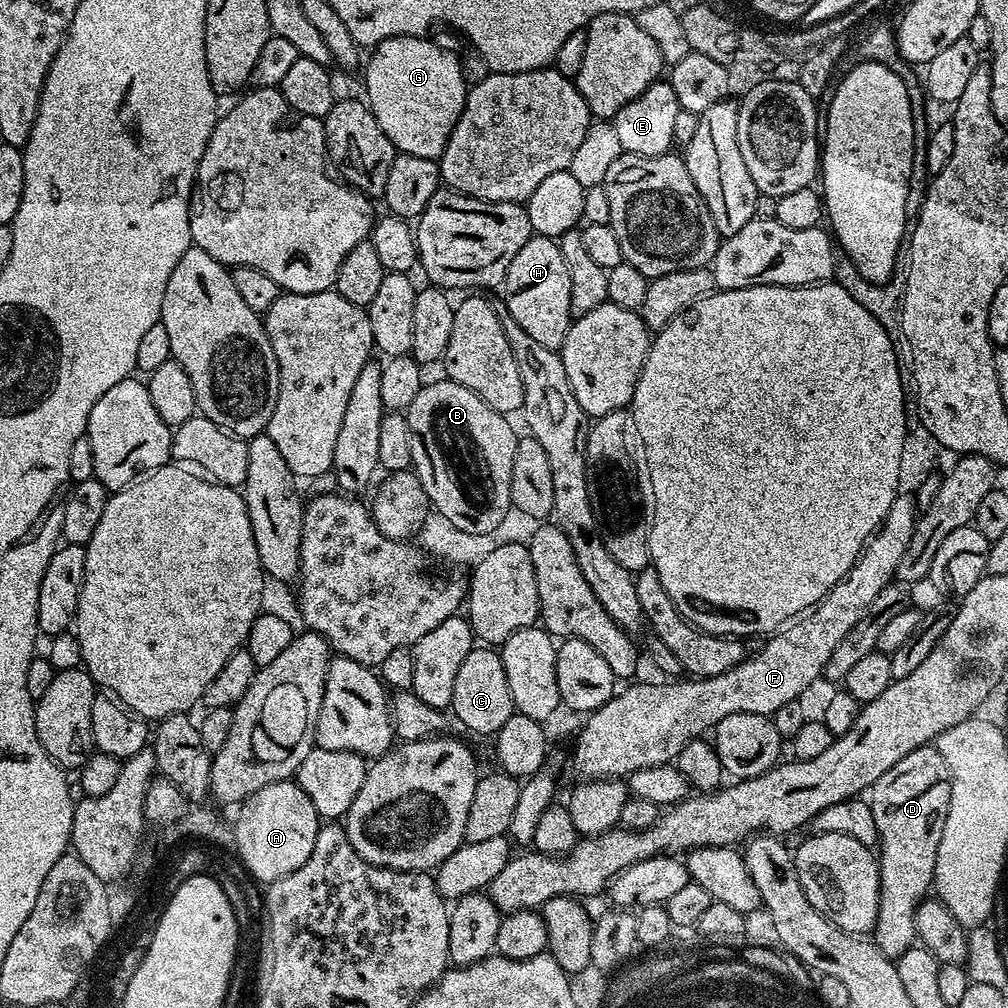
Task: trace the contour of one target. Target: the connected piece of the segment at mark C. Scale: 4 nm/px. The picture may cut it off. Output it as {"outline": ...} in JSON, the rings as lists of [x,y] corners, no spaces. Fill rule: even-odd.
{"outline":[[[476,646],[466,654],[454,677],[450,712],[457,716],[466,727],[480,736],[491,737],[499,732],[502,725],[514,715],[510,688],[502,666],[499,651],[492,646]]]}

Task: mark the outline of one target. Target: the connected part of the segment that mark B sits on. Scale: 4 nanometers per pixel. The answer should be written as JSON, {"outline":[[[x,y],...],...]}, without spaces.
{"outline":[[[439,378],[433,384],[425,383],[418,390],[418,394],[414,394],[414,402],[410,402],[410,406],[406,410],[406,419],[408,428],[412,431],[412,463],[416,476],[422,482],[422,486],[428,495],[429,505],[433,509],[440,511],[442,514],[450,518],[454,526],[458,530],[466,531],[470,534],[486,534],[487,531],[494,530],[498,522],[502,521],[503,512],[512,503],[512,495],[510,494],[510,478],[512,477],[512,467],[514,466],[514,450],[516,449],[516,441],[518,432],[512,429],[512,424],[507,415],[503,412],[495,412],[484,399],[478,394],[474,394],[466,386],[462,386],[458,382],[447,378]]]}

